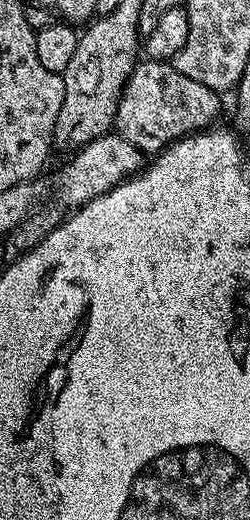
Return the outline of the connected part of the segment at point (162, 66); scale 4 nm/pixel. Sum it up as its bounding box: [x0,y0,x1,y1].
[114,60,222,156]

